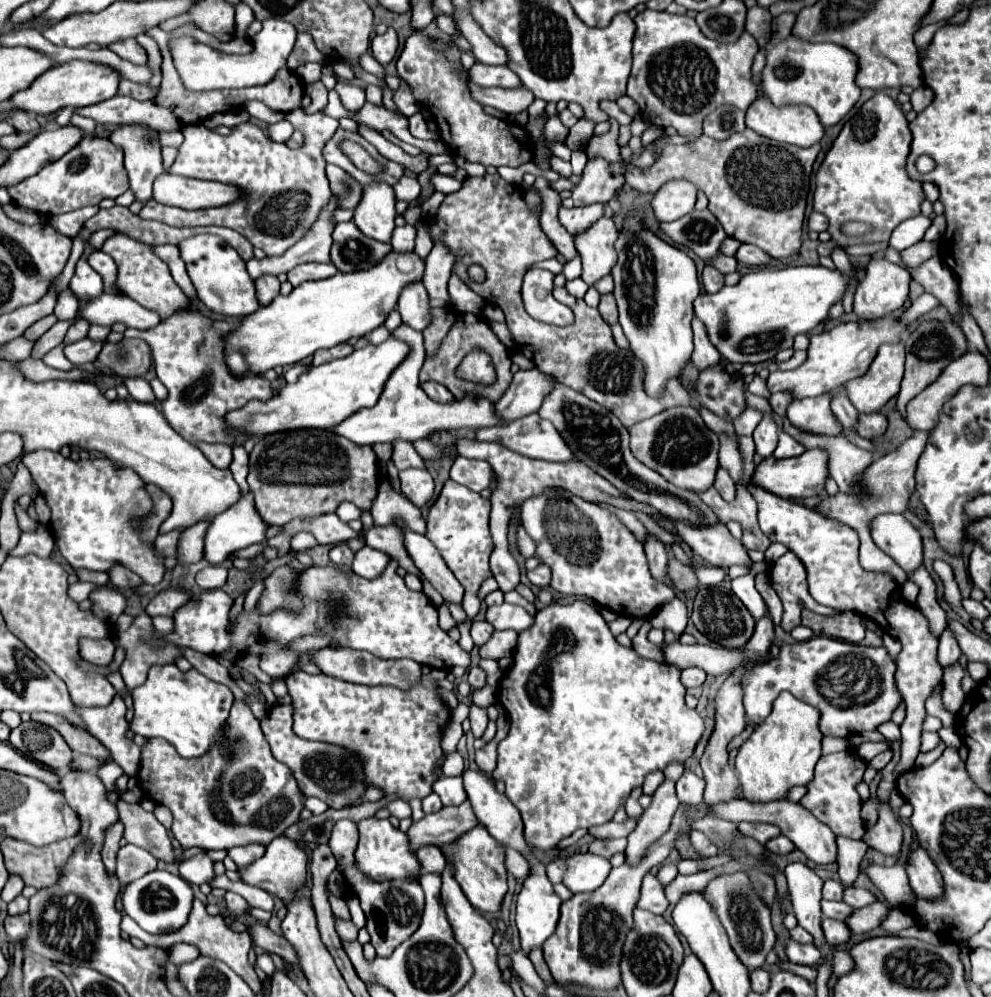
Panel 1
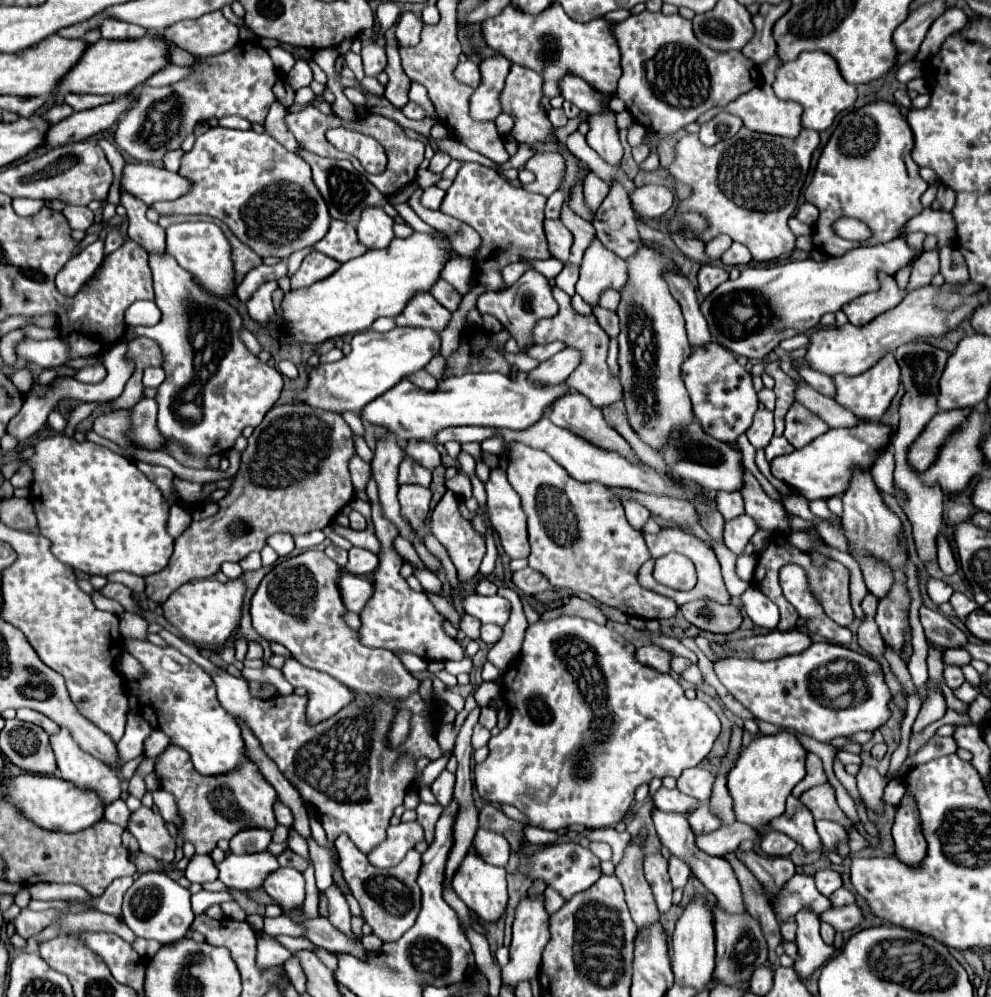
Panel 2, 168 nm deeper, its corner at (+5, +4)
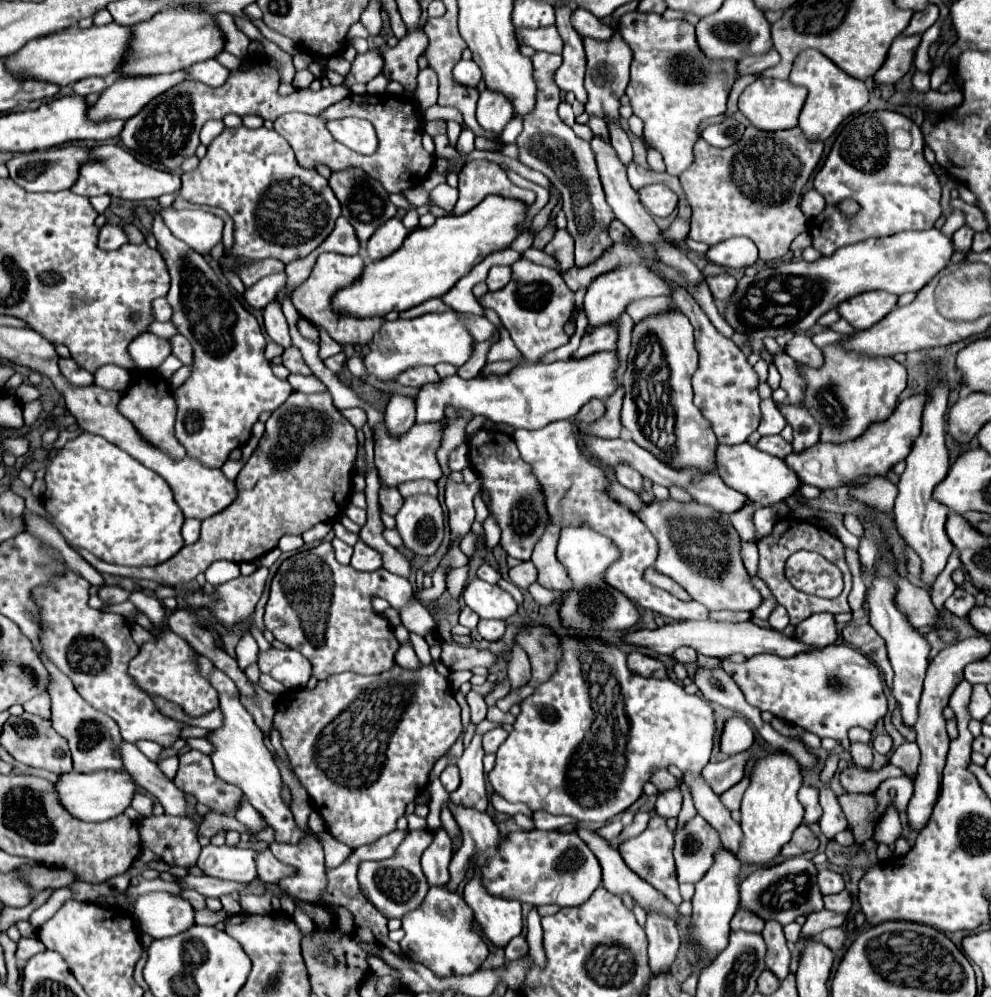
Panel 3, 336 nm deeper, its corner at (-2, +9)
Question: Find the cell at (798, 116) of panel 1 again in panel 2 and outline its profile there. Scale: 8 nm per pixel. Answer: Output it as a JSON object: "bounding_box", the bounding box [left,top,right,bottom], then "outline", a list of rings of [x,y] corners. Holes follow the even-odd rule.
{"bounding_box":[725,85,803,137],"outline":[[[759,85],[735,101],[731,101],[725,113],[737,115],[743,125],[757,133],[793,137],[799,135],[801,127],[801,111],[803,107],[795,101],[777,99],[771,85]]]}

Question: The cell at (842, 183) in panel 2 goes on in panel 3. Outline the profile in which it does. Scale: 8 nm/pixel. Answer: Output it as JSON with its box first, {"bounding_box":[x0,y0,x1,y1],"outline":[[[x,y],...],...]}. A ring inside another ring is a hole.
{"bounding_box":[808,110,940,256],"outline":[[[892,110],[862,112],[844,124],[824,166],[814,178],[814,188],[826,198],[828,208],[810,220],[808,232],[812,246],[824,256],[864,238],[892,236],[904,230],[928,230],[940,218],[940,184],[924,158],[922,132],[910,118]],[[896,128],[912,134],[912,146],[908,150],[898,150],[892,144],[892,132]],[[844,198],[856,200],[862,210],[852,218],[836,214],[836,202]]]}

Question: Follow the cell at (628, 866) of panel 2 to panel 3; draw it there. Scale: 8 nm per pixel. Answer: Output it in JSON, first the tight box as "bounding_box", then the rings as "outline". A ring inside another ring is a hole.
{"bounding_box":[644,912,682,974],"outline":[[[648,912],[644,930],[648,936],[648,958],[652,972],[658,974],[668,970],[682,944],[676,924],[672,922],[672,918]]]}

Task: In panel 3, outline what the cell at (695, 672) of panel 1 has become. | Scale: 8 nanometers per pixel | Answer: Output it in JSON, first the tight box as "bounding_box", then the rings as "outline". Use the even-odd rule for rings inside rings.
{"bounding_box":[672,648,698,664],"outline":[[[680,648],[680,650],[676,650],[674,654],[672,654],[678,662],[682,662],[682,664],[694,664],[696,660],[698,660],[698,654],[696,654],[696,650],[692,650],[692,648]]]}

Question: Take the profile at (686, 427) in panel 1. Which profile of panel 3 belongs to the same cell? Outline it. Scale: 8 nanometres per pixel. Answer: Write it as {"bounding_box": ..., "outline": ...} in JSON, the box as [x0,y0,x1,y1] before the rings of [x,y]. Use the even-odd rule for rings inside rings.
{"bounding_box":[716,442,802,506],"outline":[[[748,442],[740,446],[722,446],[718,444],[716,450],[716,474],[724,480],[726,486],[732,486],[734,490],[740,490],[744,496],[748,496],[756,506],[772,506],[796,492],[796,488],[802,484],[798,476],[786,466],[784,460],[774,458],[766,452],[756,450]]]}

